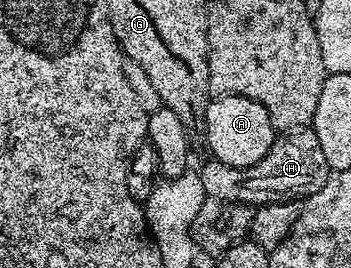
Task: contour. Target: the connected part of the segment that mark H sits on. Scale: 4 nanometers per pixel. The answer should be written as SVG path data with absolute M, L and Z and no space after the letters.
M299 128L279 133L264 160L248 168L232 168L223 162L207 160L197 173L206 197L257 208L270 202L305 200L324 188L332 171L328 160L324 160L324 151L320 148L320 140L316 140L314 129Z

